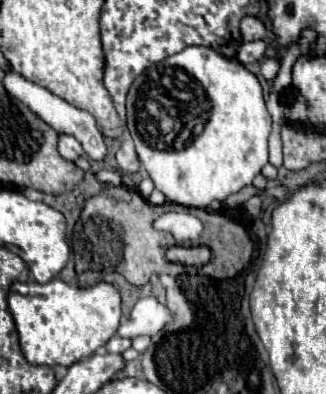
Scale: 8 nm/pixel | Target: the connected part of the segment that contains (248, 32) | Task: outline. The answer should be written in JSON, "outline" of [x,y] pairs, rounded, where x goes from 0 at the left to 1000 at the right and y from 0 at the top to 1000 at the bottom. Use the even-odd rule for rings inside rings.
{"outline":[[[748,41],[742,61],[736,61],[736,76],[742,76],[742,96],[755,107],[761,102],[804,102],[804,96],[816,96],[816,66],[785,41]]]}

